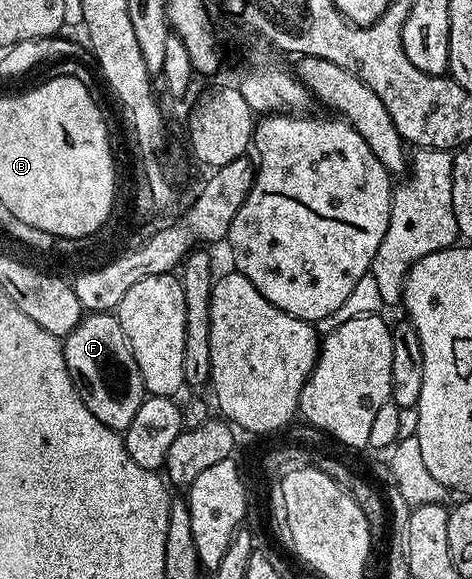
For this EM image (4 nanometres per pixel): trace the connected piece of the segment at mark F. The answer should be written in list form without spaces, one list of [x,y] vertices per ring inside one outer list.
[[[107,312],[82,315],[75,330],[64,337],[63,351],[69,377],[73,379],[73,385],[77,387],[77,393],[81,395],[87,410],[91,410],[91,414],[95,414],[103,426],[124,433],[125,428],[131,426],[131,418],[135,418],[135,410],[139,410],[147,393],[139,366],[116,315]]]

